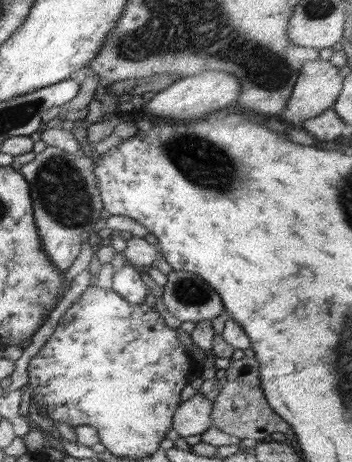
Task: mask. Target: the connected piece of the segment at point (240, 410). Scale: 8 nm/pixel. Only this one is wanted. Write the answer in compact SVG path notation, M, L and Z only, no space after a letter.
M242 357L238 361L231 360L226 371L226 383L220 388L219 395L212 402L210 411L211 427L239 437L244 443L264 442L269 439L271 433L284 433L288 431L289 426L276 414L269 409L269 405L265 400L264 394L261 391L259 383L259 366L255 359L250 357Z

